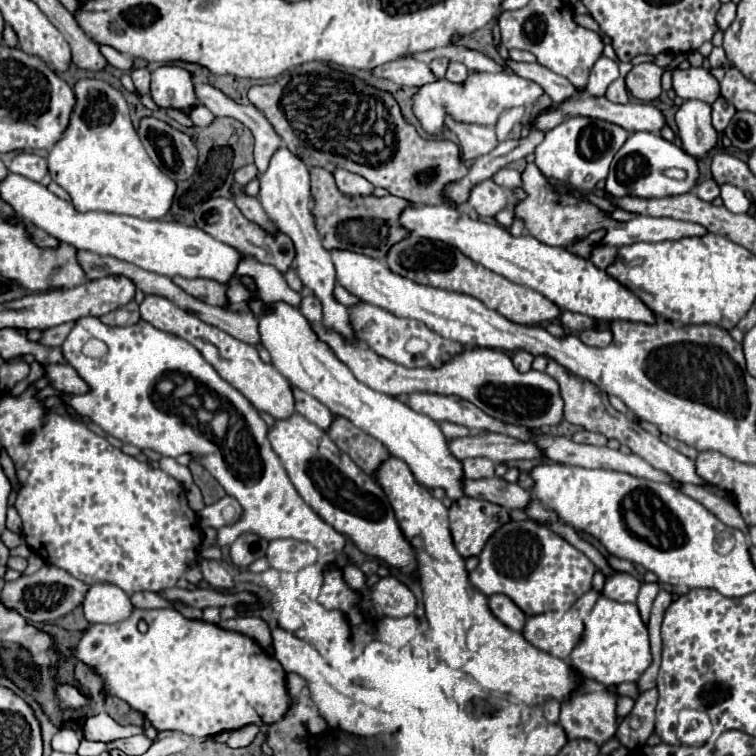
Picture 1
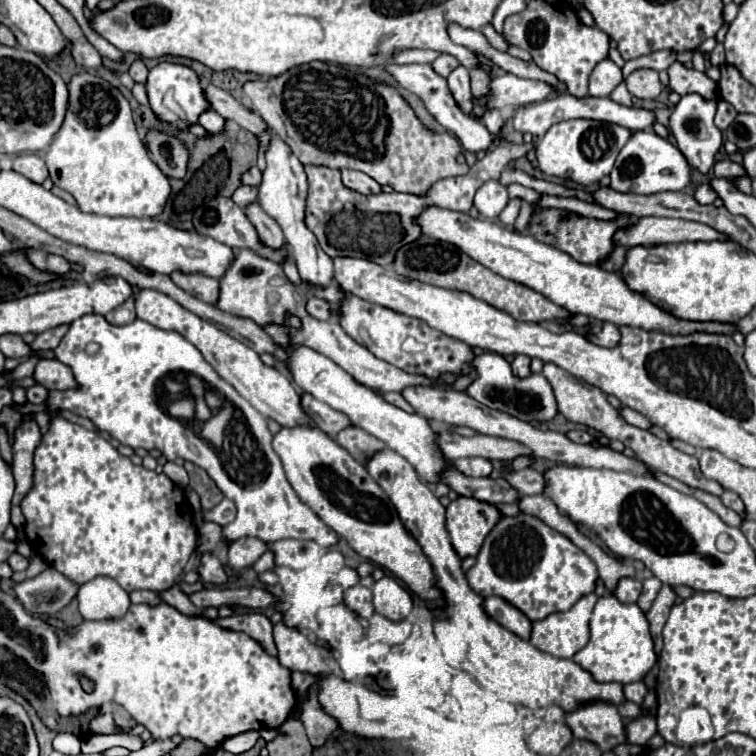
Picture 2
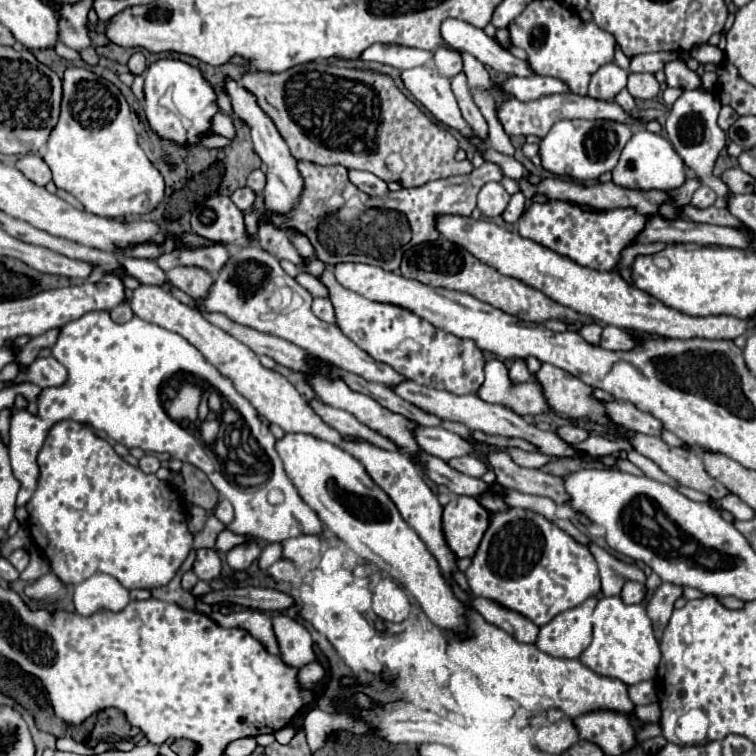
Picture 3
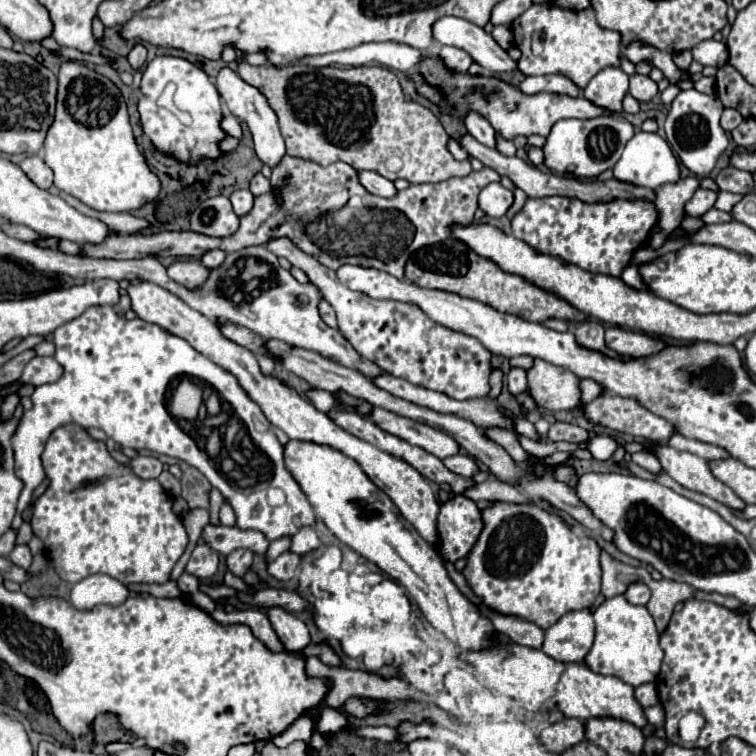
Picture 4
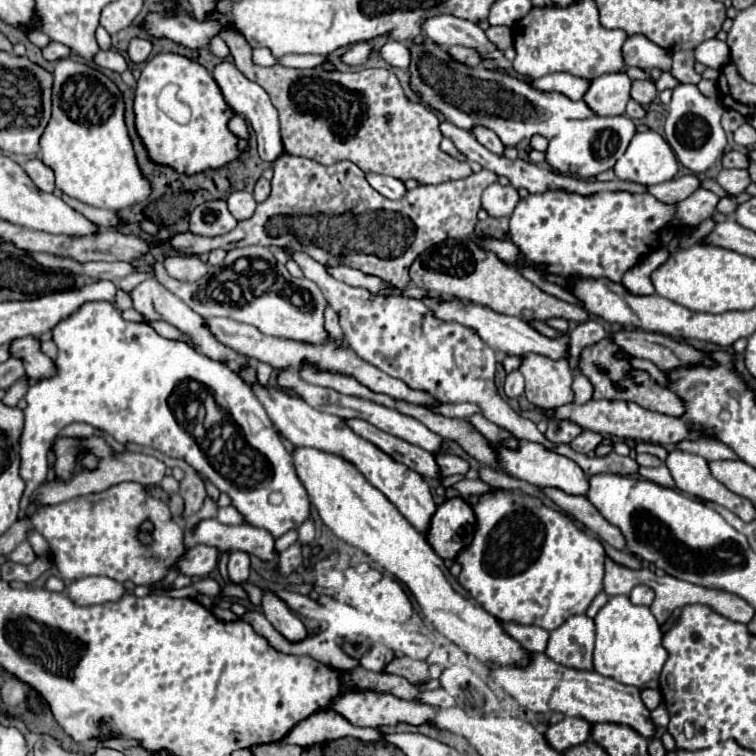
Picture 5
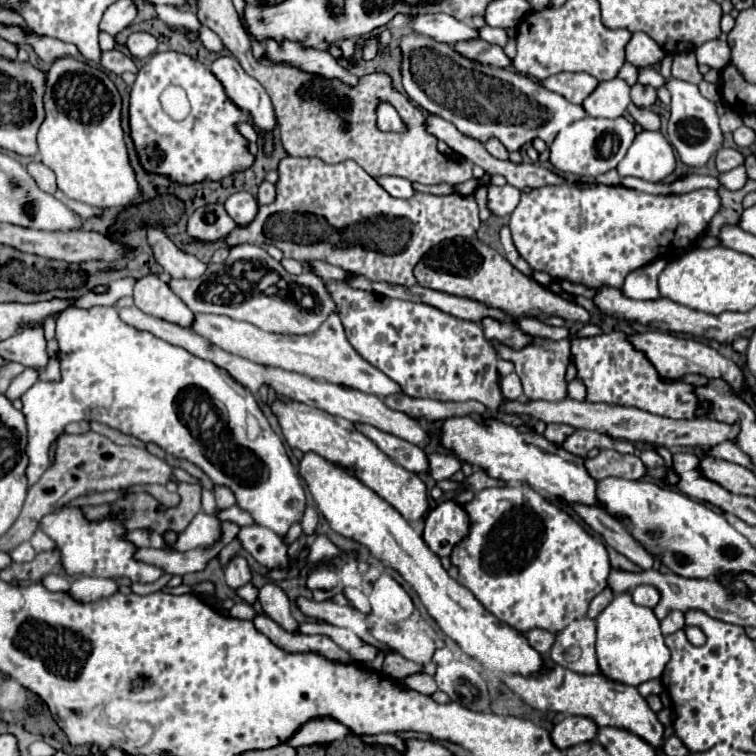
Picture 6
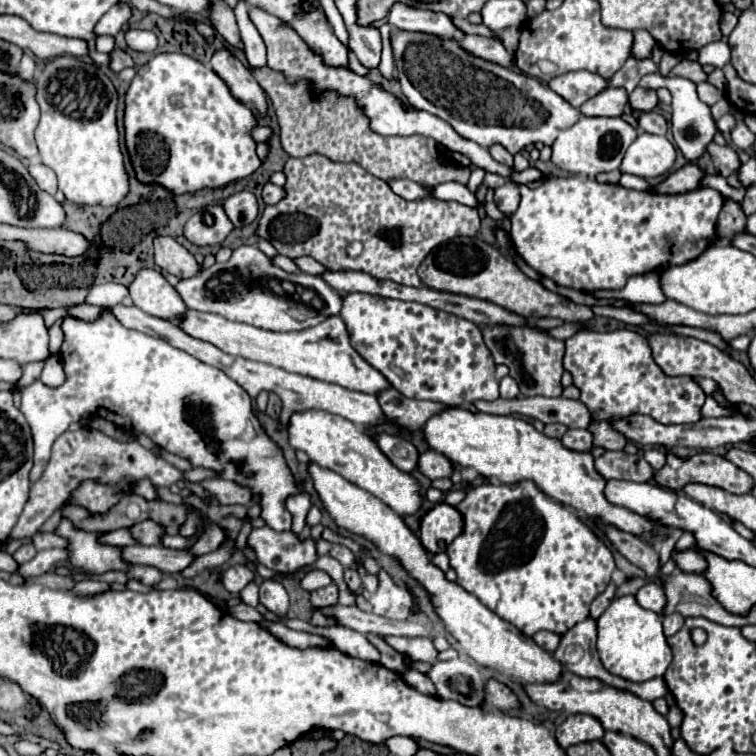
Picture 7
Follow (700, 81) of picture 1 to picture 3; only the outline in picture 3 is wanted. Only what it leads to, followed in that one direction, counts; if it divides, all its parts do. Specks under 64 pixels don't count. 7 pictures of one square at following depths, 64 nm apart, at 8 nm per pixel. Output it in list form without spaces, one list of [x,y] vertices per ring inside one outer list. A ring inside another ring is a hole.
[[[666,62],[664,64],[664,74],[668,86],[678,86],[684,90],[694,90],[700,86],[700,78],[696,72],[692,72],[684,62]]]

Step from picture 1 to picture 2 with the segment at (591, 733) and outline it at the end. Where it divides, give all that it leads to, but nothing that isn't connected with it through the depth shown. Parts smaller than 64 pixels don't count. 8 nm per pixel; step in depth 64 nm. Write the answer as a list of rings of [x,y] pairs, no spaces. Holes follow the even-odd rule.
[[[592,702],[566,714],[566,724],[572,734],[582,740],[594,742],[602,752],[612,752],[616,746],[626,744],[626,726],[614,704]]]

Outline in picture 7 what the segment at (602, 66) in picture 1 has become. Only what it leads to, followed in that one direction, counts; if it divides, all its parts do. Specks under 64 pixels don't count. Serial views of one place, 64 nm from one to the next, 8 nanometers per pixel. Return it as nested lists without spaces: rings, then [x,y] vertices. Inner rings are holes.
[[[606,88],[600,96],[584,102],[580,112],[584,116],[620,116],[624,104],[628,102],[628,94],[622,88]]]

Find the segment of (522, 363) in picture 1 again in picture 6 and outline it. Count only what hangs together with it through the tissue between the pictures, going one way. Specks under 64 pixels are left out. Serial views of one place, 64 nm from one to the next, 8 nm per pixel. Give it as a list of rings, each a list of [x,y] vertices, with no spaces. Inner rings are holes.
[[[508,374],[506,378],[502,378],[502,396],[506,400],[516,400],[522,396],[522,384],[520,384],[520,378],[516,374]]]

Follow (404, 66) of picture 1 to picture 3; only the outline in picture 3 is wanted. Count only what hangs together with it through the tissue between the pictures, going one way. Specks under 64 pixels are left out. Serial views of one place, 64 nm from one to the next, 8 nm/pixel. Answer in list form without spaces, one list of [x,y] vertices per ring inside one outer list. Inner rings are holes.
[[[418,66],[418,68],[404,70],[402,80],[406,88],[414,94],[414,98],[422,102],[438,122],[460,130],[464,136],[470,138],[474,146],[480,144],[480,140],[474,138],[472,130],[468,128],[468,124],[460,114],[450,82],[444,76],[440,76],[432,66]]]

